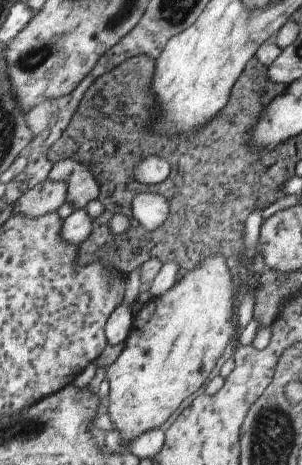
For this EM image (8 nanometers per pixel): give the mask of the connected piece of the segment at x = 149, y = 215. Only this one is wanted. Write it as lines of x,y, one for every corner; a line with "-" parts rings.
143,192
133,197
131,212
135,220
147,230
155,230
167,218
169,206
163,196

